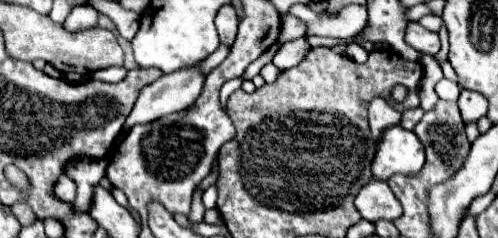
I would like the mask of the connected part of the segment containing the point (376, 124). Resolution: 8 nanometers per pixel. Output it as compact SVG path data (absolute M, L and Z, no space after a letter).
M374 98L368 106L368 120L370 120L372 138L380 140L382 130L400 122L400 112L394 110L384 98Z

